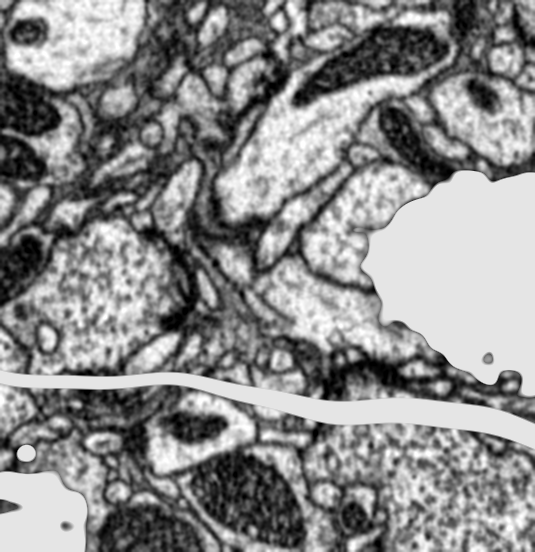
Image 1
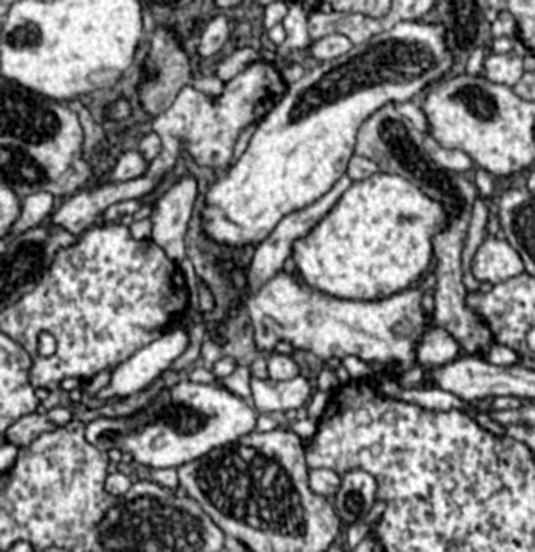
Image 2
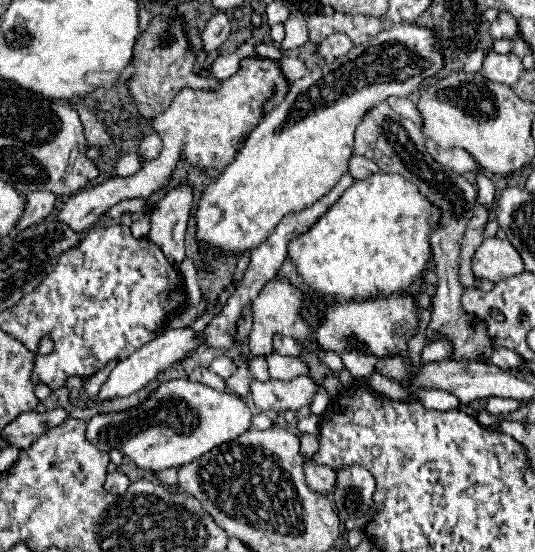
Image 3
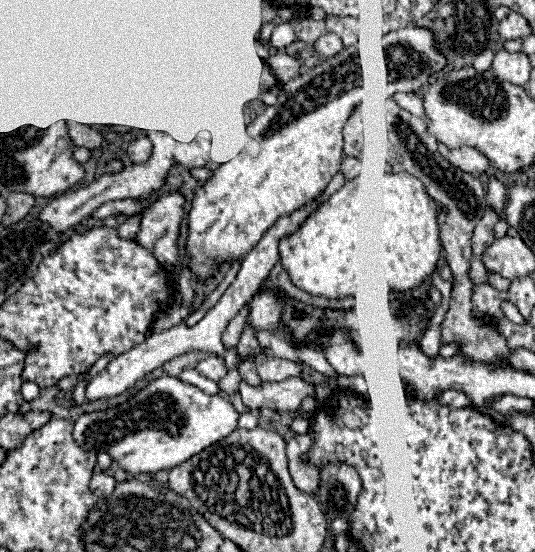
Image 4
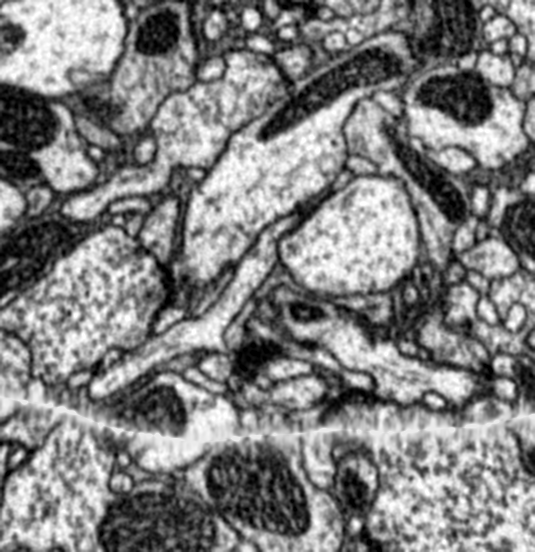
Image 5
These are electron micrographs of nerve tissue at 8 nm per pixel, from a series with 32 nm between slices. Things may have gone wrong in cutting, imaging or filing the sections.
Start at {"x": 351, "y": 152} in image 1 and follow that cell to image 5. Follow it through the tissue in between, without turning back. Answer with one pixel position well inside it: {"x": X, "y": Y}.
{"x": 357, "y": 166}

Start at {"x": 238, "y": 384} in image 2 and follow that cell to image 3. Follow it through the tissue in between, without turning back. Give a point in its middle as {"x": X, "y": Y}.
{"x": 240, "y": 384}

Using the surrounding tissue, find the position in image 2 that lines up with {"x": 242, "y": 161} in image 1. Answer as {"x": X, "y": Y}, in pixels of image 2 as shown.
{"x": 240, "y": 175}

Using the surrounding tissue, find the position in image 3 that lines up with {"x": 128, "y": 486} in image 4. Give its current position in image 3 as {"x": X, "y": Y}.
{"x": 140, "y": 485}

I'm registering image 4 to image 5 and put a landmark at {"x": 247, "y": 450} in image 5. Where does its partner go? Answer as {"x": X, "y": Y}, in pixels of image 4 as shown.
{"x": 232, "y": 453}

